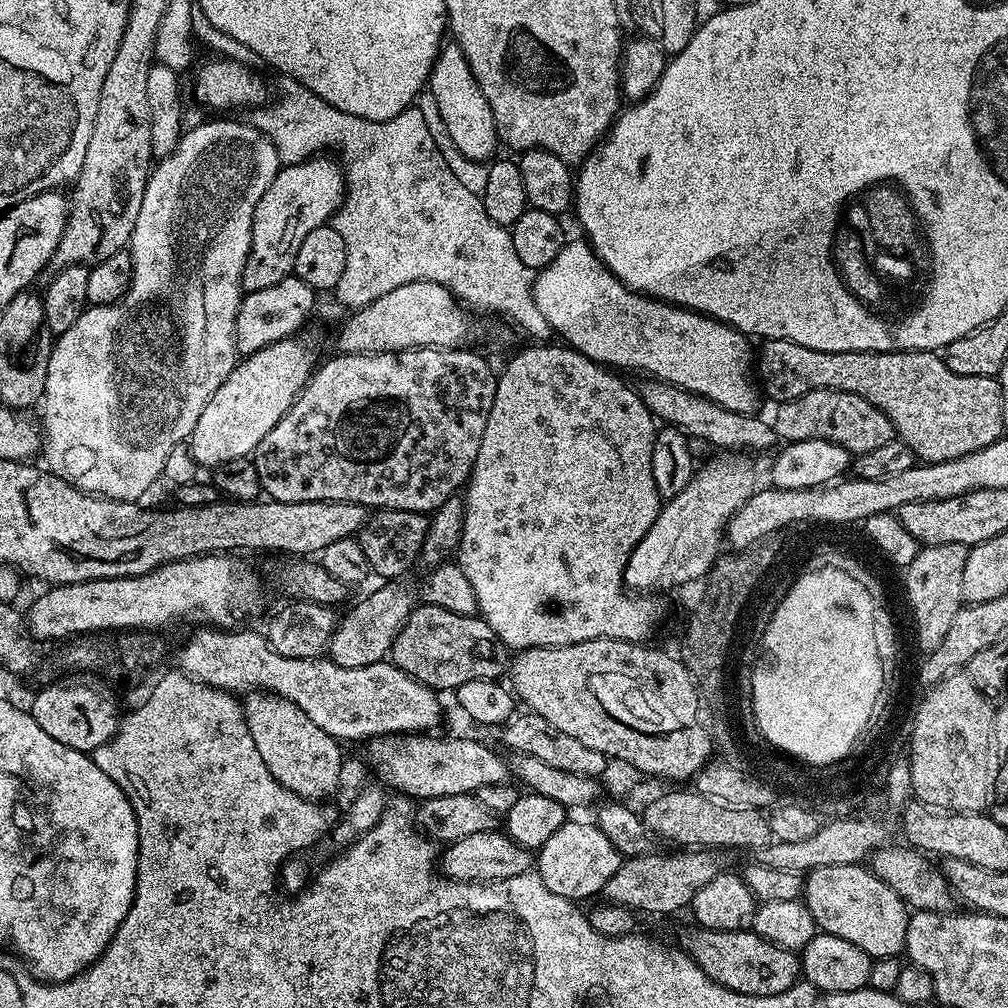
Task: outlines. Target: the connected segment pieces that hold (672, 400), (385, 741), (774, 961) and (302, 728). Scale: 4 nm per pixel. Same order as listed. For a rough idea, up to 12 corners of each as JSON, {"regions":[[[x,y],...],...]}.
{"regions":[[[661,380],[638,388],[657,421],[716,450],[764,452],[778,437],[747,416]],[[373,736],[368,764],[420,802],[509,783],[482,741]],[[691,926],[679,947],[715,984],[773,996],[800,957],[751,930]],[[253,690],[244,721],[272,777],[317,802],[341,743],[294,702]]]}

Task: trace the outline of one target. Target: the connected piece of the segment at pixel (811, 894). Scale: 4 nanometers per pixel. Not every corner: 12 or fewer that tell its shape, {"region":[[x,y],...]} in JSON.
{"region":[[863,863],[807,873],[820,932],[904,952],[909,905]]}

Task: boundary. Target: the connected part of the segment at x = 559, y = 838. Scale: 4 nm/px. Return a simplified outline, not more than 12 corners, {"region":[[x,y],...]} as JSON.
{"region":[[566,822],[538,850],[542,882],[599,897],[622,853],[595,823]]}

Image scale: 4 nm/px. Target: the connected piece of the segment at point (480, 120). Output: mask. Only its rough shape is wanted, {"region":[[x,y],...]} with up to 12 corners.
{"region":[[455,42],[427,87],[457,150],[491,161],[494,110]]}

